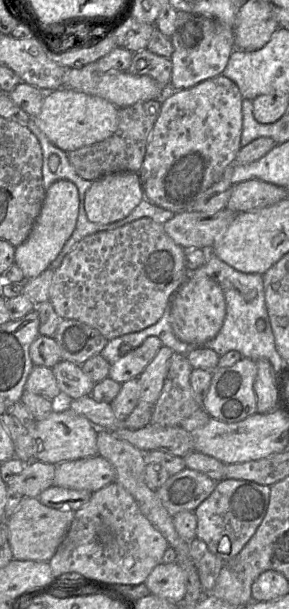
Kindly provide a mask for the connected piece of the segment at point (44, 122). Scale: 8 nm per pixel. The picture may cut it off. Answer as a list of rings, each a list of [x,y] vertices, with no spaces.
[[[69,88],[44,92],[44,101],[35,120],[53,145],[69,152],[105,140],[116,130],[118,108],[109,101]]]

